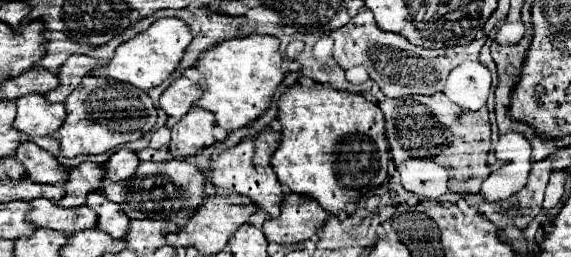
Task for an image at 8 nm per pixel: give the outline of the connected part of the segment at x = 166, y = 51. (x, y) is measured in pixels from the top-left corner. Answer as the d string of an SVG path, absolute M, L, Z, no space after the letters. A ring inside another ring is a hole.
M177 17L157 19L147 31L137 33L129 41L121 43L115 49L115 55L113 55L111 63L107 63L99 69L93 69L93 75L113 77L113 79L131 83L131 85L147 91L147 89L159 85L163 79L167 79L167 75L179 65L179 61L183 57L183 51L187 49L191 39L193 39L193 35L181 19L177 19Z

